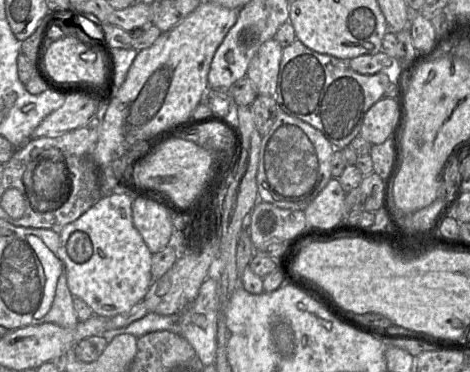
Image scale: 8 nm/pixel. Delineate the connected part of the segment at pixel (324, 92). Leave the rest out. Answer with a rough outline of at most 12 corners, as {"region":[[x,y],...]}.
{"region":[[296,39],[283,48],[280,111],[336,150],[359,136],[388,74]]}

